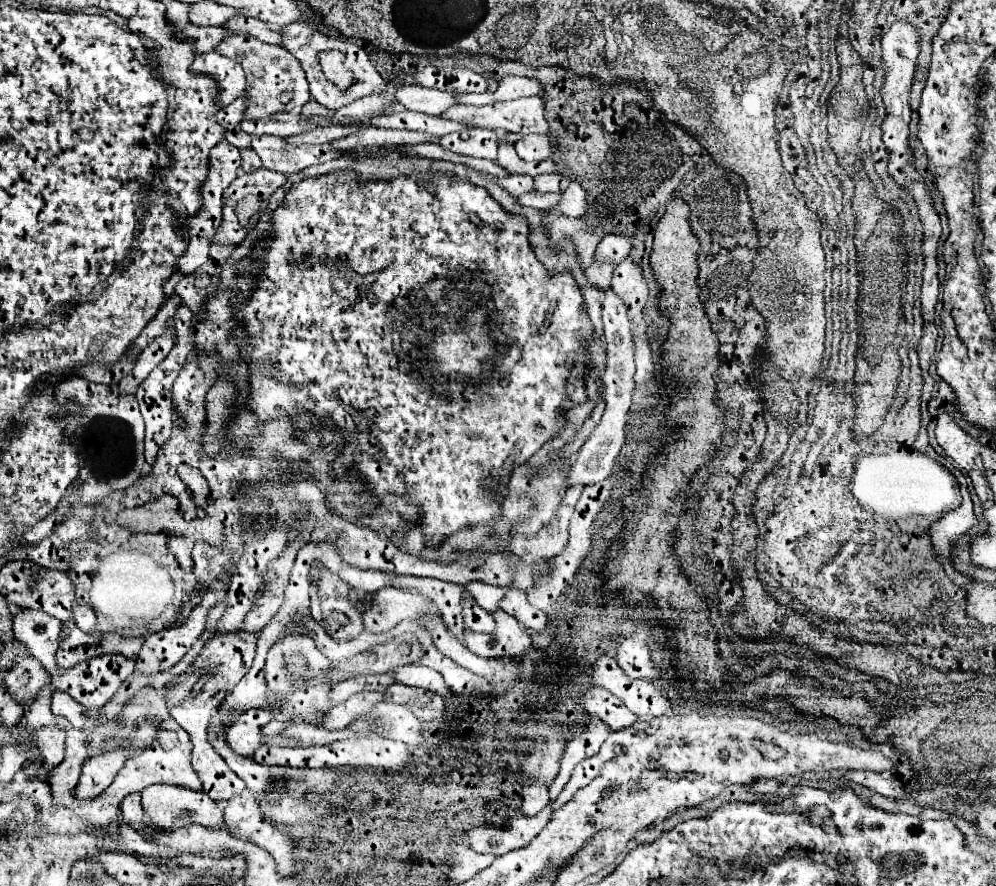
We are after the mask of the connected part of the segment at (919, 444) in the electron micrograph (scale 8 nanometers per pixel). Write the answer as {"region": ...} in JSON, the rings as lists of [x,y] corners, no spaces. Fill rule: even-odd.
{"region":[[[922,427],[922,431],[920,431],[920,435],[918,435],[918,439],[916,439],[916,445],[914,445],[920,453],[924,453],[924,455],[930,455],[932,459],[936,459],[938,457],[938,453],[930,447],[930,443],[928,443],[928,435],[926,435],[926,427]]]}

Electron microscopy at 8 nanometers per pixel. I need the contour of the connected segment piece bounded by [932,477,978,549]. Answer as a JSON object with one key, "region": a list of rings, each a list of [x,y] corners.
{"region":[[[960,477],[958,483],[960,483],[960,491],[962,491],[960,509],[944,515],[942,521],[932,525],[932,543],[936,549],[952,547],[958,537],[966,535],[974,525],[978,525],[976,515],[974,515],[974,503],[972,503],[970,493],[968,493],[966,477]]]}

